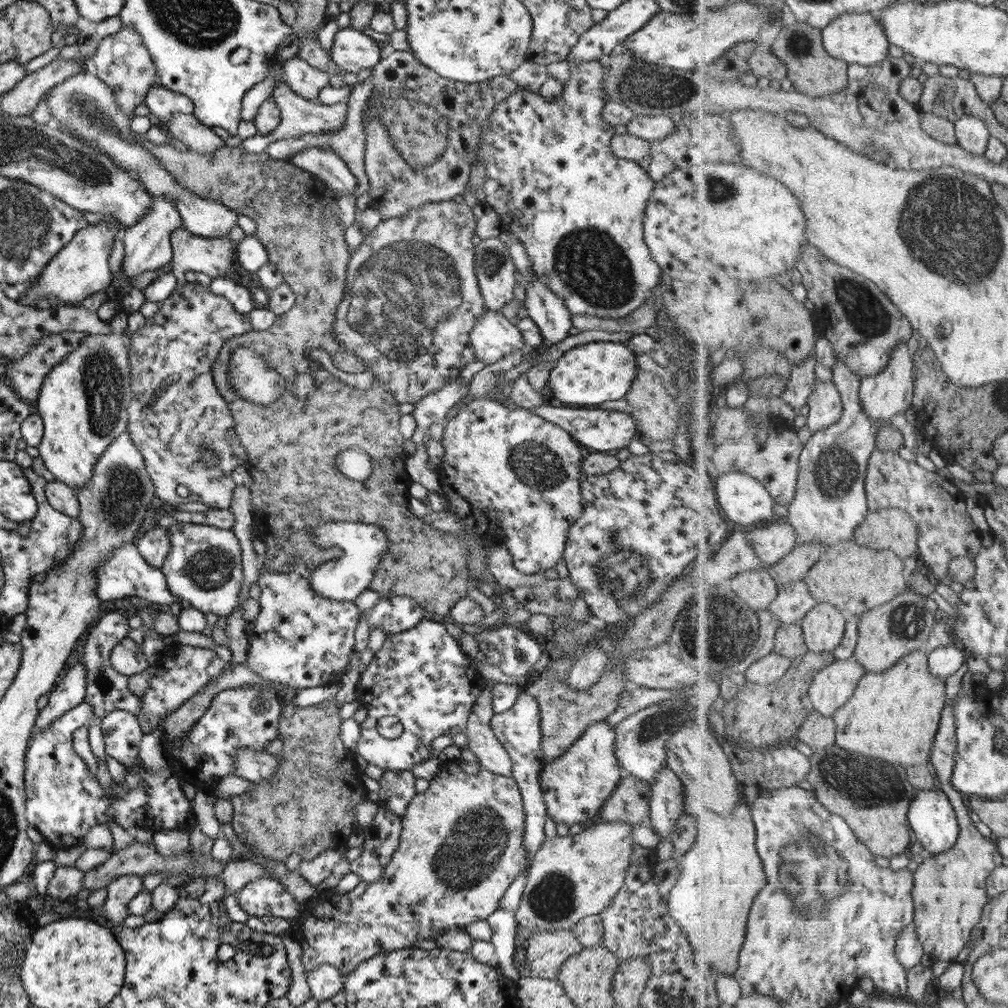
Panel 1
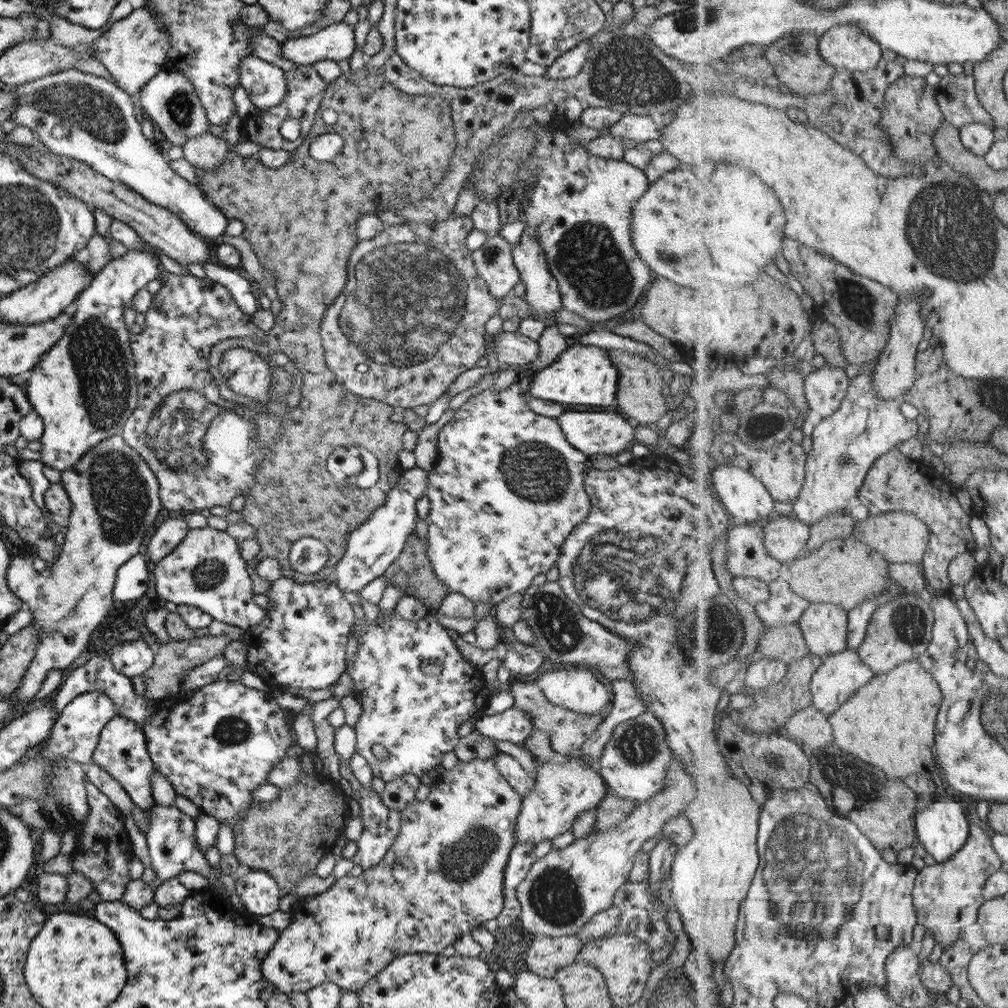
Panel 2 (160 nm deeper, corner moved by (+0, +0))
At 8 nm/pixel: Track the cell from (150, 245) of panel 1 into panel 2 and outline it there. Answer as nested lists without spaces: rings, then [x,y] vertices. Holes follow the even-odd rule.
[[[139,249],[126,250],[123,256],[111,259],[92,276],[89,285],[77,293],[72,317],[65,325],[62,335],[19,380],[32,411],[42,418],[43,430],[38,440],[41,448],[38,452],[44,466],[63,472],[79,462],[79,458],[93,445],[122,434],[122,426],[136,407],[138,397],[134,360],[129,348],[130,334],[123,325],[123,308],[137,290],[158,277],[160,268],[153,253]]]

